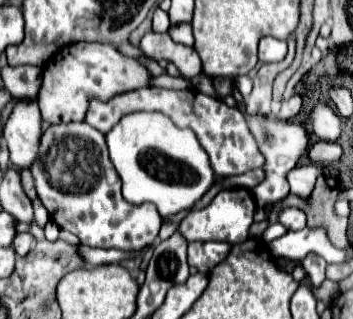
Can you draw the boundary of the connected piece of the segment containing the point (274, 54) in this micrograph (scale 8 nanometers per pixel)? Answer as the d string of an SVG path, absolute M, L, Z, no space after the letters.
M263 37L259 41L259 61L261 63L277 63L287 55L287 41L279 41L275 37Z

